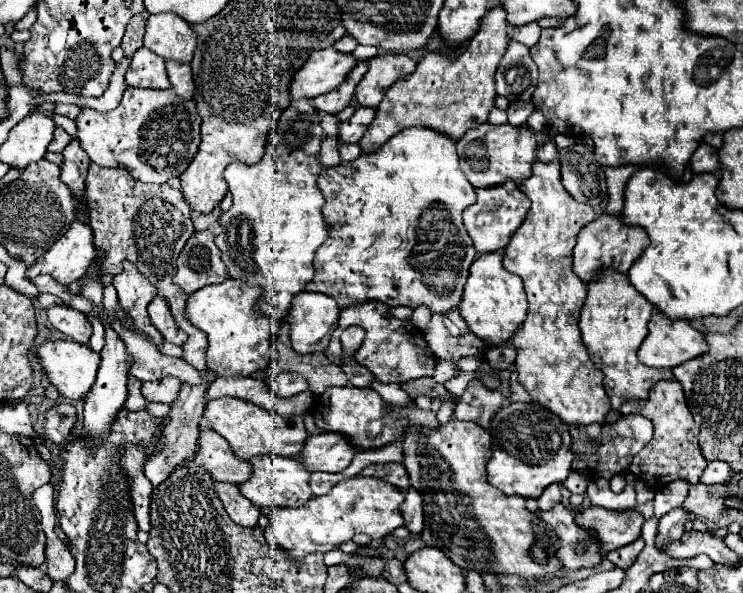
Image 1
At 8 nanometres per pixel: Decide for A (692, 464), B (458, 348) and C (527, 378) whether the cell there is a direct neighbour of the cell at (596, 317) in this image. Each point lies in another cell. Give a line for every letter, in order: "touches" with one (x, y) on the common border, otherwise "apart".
A: touches (642, 399)
B: apart
C: touches (588, 352)

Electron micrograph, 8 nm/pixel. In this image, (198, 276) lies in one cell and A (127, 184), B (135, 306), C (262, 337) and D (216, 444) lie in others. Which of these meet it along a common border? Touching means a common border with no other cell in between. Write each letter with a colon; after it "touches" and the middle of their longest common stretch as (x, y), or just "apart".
A: touches (176, 267)
B: apart
C: touches (207, 285)
D: apart

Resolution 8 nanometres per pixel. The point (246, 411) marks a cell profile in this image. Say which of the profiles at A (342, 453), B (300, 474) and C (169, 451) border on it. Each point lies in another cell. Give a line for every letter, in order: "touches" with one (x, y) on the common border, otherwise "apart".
A: touches (303, 445)
B: touches (273, 455)
C: touches (204, 407)

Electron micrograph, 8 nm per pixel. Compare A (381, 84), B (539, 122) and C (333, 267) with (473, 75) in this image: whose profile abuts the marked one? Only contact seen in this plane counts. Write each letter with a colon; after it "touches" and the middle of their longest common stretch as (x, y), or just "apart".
A: touches (393, 85)
B: apart
C: touches (409, 127)

